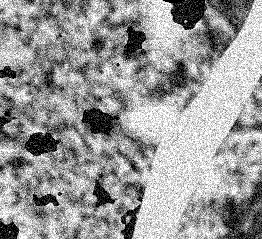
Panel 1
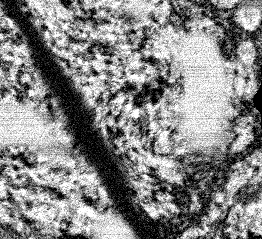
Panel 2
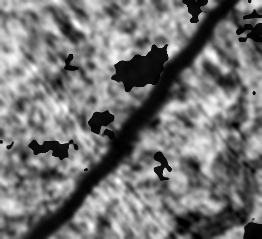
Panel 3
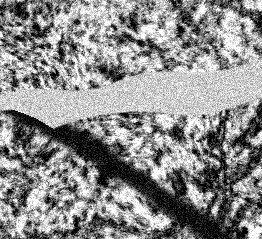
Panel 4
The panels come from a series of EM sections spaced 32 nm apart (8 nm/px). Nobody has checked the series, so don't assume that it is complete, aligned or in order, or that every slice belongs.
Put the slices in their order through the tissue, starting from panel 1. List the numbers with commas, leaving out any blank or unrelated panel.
1, 2, 3, 4

